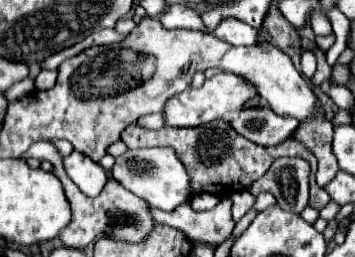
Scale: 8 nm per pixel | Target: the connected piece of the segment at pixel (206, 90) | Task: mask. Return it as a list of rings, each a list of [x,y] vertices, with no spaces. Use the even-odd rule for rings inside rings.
[[[219,72],[213,78],[207,78],[201,88],[187,88],[185,92],[173,96],[165,106],[165,124],[179,126],[179,128],[201,126],[201,124],[213,122],[217,118],[223,118],[227,114],[241,110],[245,102],[253,100],[253,96],[259,96],[259,92],[257,92],[257,86],[253,86],[249,80],[243,80],[237,74]]]

